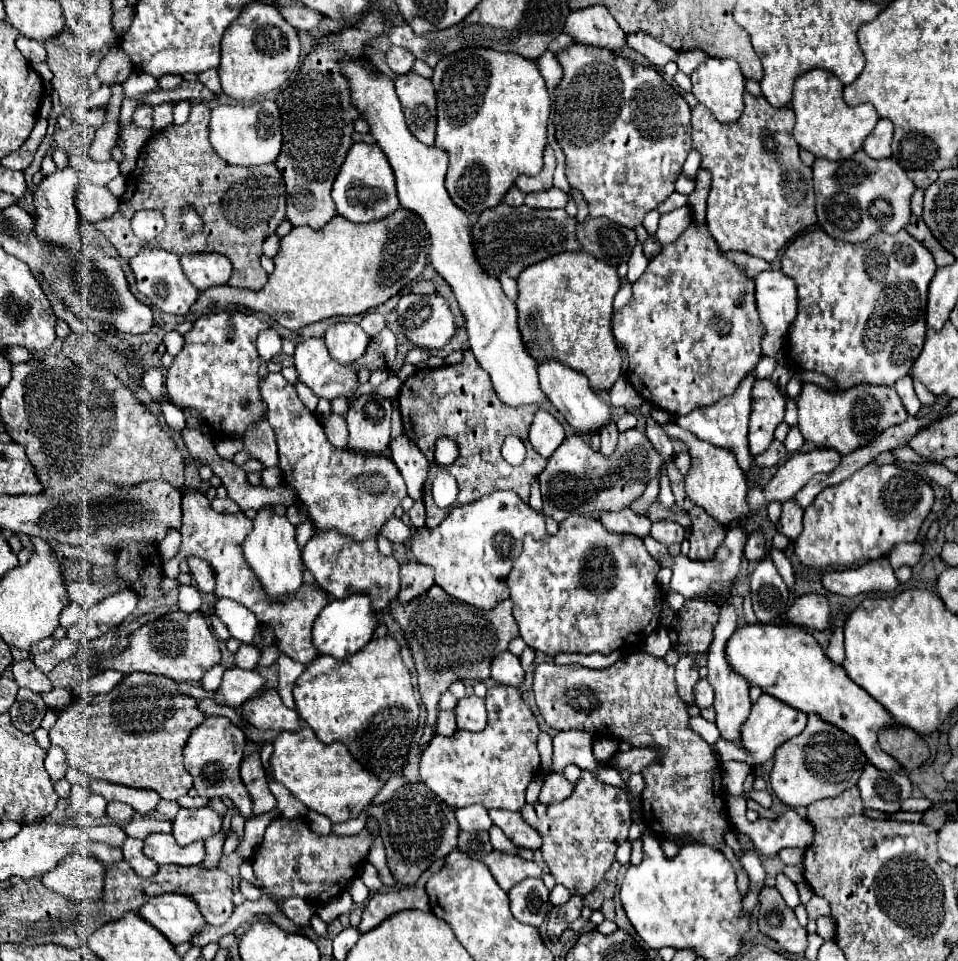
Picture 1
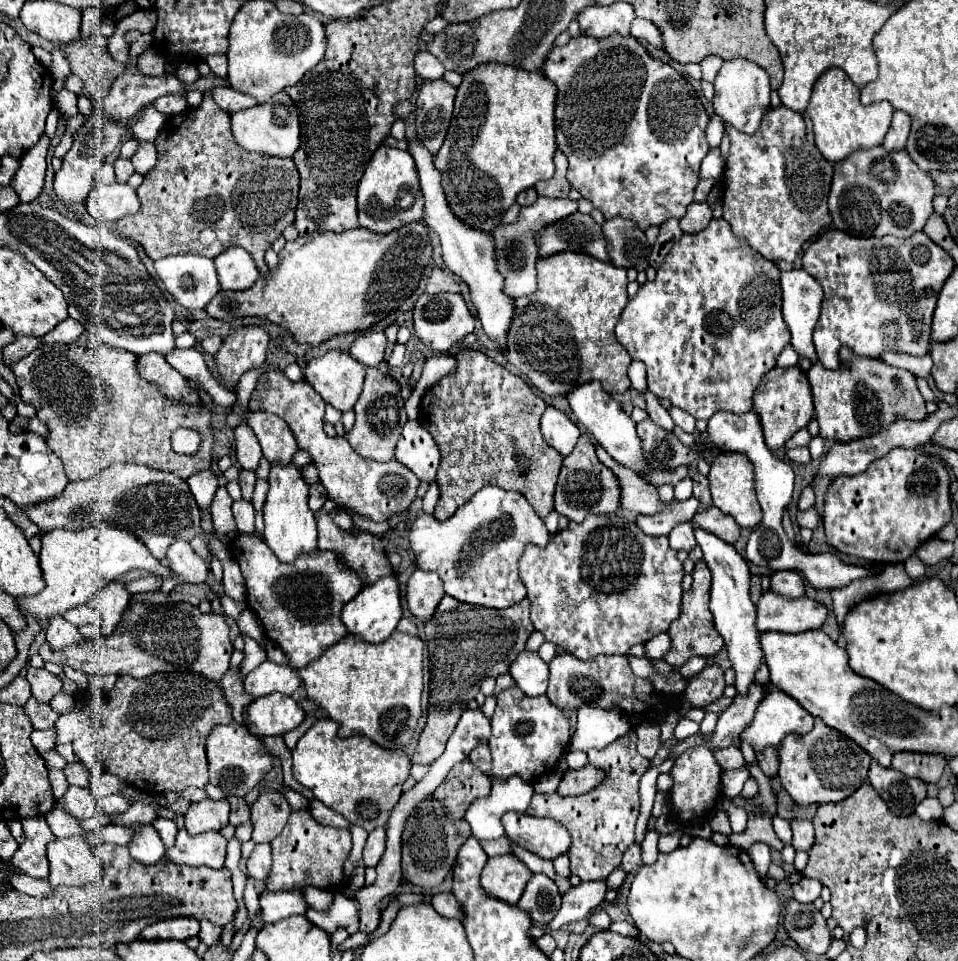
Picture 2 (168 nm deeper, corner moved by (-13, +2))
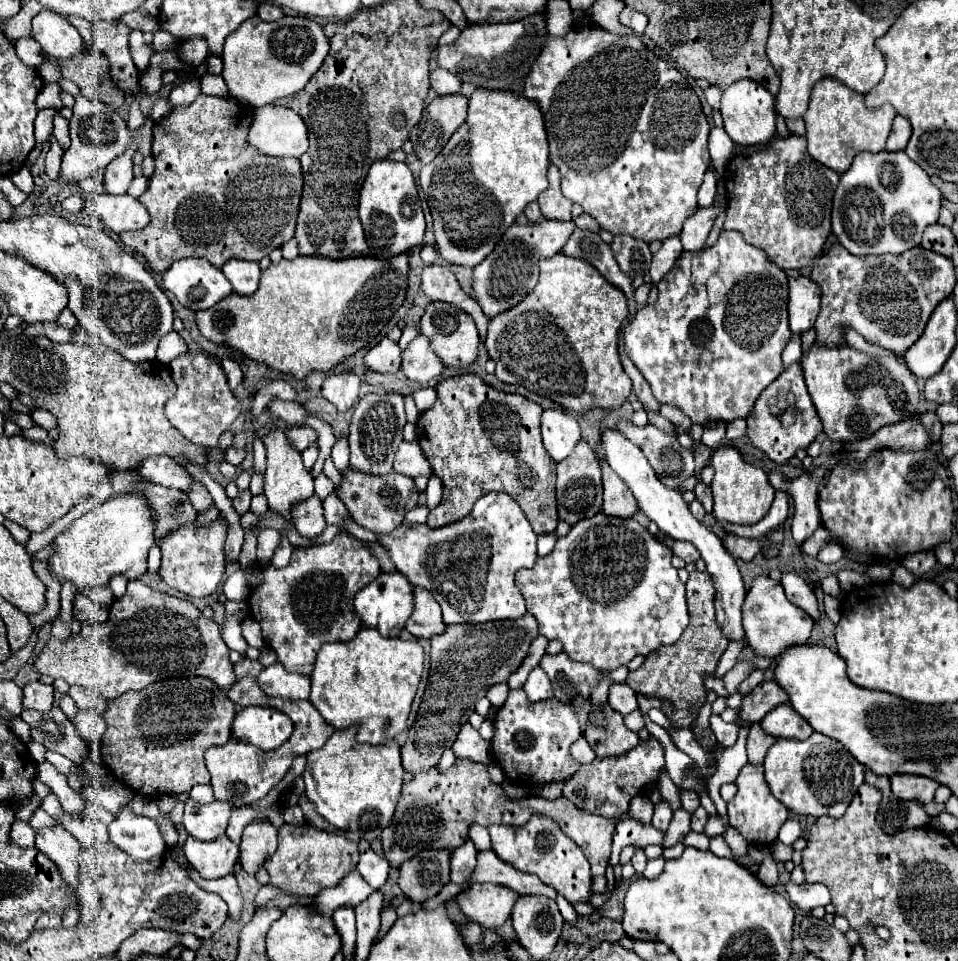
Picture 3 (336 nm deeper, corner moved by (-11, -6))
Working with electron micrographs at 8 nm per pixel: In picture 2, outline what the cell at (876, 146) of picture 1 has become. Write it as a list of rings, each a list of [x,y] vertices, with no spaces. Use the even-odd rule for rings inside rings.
[[[894,112],[894,118],[892,118],[892,126],[882,142],[882,146],[888,150],[888,152],[894,152],[894,150],[902,150],[906,140],[908,140],[908,134],[910,134],[910,116],[906,116],[906,112]]]

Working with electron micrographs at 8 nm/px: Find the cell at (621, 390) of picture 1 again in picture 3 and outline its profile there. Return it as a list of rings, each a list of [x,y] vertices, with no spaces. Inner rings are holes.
[[[664,404],[662,408],[660,408],[660,414],[664,416],[664,418],[668,418],[670,422],[676,422],[676,424],[680,424],[680,426],[684,426],[686,430],[690,430],[690,426],[692,426],[692,422],[690,422],[690,418],[682,412],[682,410],[678,410],[676,406],[670,406],[670,404]]]

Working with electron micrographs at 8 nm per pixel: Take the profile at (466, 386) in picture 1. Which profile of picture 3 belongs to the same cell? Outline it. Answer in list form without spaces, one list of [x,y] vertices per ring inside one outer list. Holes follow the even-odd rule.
[[[464,374],[460,378],[440,380],[436,384],[438,398],[432,408],[420,414],[418,418],[418,442],[430,460],[432,472],[444,484],[442,502],[430,512],[428,528],[440,528],[454,524],[466,518],[474,506],[474,502],[488,492],[506,492],[512,496],[526,518],[530,520],[536,534],[552,534],[558,526],[558,508],[556,508],[556,462],[548,456],[542,436],[540,436],[540,416],[542,408],[518,394],[504,394],[484,384],[484,380],[476,374]]]

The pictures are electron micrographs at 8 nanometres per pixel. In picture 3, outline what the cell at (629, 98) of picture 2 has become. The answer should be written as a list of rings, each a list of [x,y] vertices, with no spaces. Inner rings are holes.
[[[586,26],[586,28],[574,28],[562,38],[548,36],[544,48],[540,50],[540,56],[534,60],[532,70],[524,78],[524,96],[528,100],[534,100],[544,116],[546,122],[546,136],[550,146],[550,162],[560,168],[562,174],[562,194],[568,196],[572,202],[580,204],[586,214],[590,214],[600,228],[608,230],[610,234],[628,234],[644,242],[652,240],[666,240],[674,234],[680,234],[682,224],[688,216],[692,216],[698,210],[698,188],[702,184],[702,178],[710,166],[710,154],[708,154],[708,120],[702,112],[700,100],[688,80],[666,60],[658,58],[652,50],[648,50],[642,42],[642,38],[636,32],[628,34],[612,34],[600,26]]]

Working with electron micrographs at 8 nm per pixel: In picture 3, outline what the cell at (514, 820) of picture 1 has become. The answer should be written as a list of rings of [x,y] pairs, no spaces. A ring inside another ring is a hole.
[[[534,814],[524,826],[492,824],[488,826],[488,830],[492,838],[492,850],[502,862],[514,866],[520,872],[538,876],[542,884],[552,886],[570,904],[578,904],[578,902],[586,904],[592,898],[594,892],[592,892],[590,862],[586,860],[580,846],[562,832],[556,820],[542,814]]]

